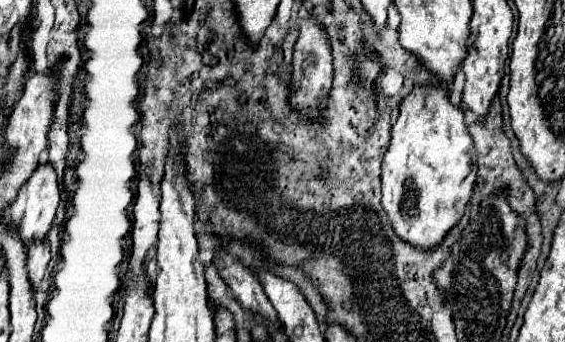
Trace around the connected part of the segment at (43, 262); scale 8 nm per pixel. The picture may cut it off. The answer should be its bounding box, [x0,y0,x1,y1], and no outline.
[27,241,49,291]

